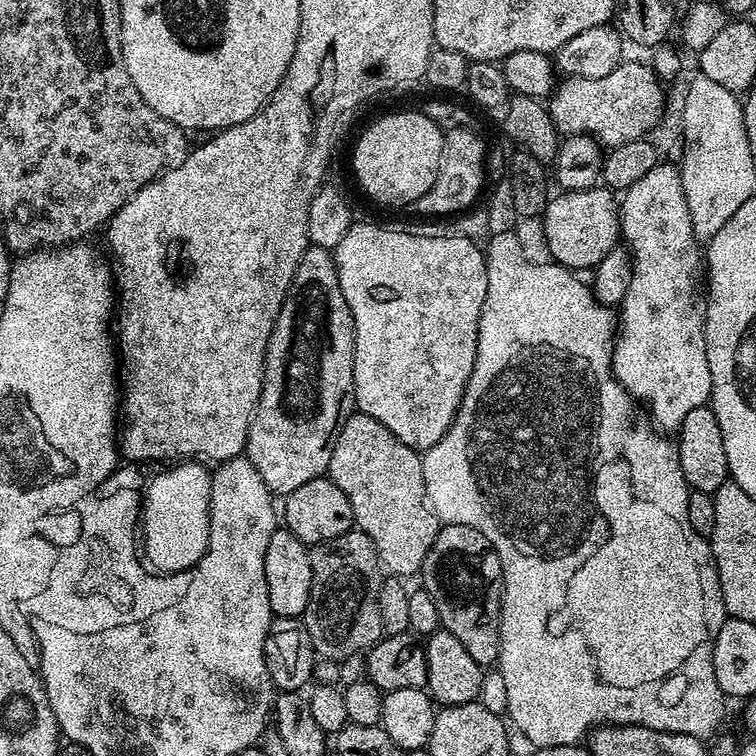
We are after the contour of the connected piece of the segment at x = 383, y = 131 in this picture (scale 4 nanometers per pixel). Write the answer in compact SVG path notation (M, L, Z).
M418 110L412 112L392 112L389 116L380 116L360 137L356 140L356 149L352 152L352 172L356 175L356 180L360 183L360 188L372 200L377 200L380 204L408 204L415 205L418 198L422 198L422 194L426 194L426 190L430 190L430 186L434 186L434 178L438 174L438 162L442 158L442 142L444 141L444 132L434 122L430 122L430 118L426 118Z

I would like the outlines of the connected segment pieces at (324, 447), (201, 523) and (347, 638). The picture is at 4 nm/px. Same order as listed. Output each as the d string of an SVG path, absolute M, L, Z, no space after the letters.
M312 244L298 262L298 270L274 322L264 359L262 390L248 431L246 457L274 494L293 492L298 490L298 486L327 473L334 442L346 418L356 408L355 349L354 318L350 314L350 306L346 306L346 298L338 282L335 255L329 249Z
M180 462L169 472L160 472L144 488L144 508L142 507L142 530L148 540L150 558L158 558L158 566L162 564L162 556L154 554L170 554L170 562L180 560L180 550L186 556L186 575L192 576L208 556L211 549L213 521L213 473L204 469L200 462Z
M353 530L309 547L312 585L302 617L317 656L342 661L367 653L385 635L379 613L380 555L365 532Z

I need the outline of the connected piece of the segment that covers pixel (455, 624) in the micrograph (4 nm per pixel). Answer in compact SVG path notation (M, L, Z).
M444 524L434 538L434 546L430 546L430 554L426 554L426 562L422 569L422 586L434 598L434 606L438 610L440 628L454 634L462 647L481 666L492 666L500 659L500 601L504 590L502 562L498 554L490 546L490 542L474 526L461 524Z

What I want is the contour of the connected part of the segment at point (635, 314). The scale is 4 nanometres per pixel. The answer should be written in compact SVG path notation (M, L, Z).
M661 162L656 164L654 170L650 170L650 174L646 174L646 178L634 182L627 188L625 196L628 197L622 200L622 216L625 221L636 220L633 222L632 228L637 233L632 232L629 236L627 233L626 236L626 240L629 240L627 243L630 245L634 263L632 265L630 286L626 290L624 301L618 305L618 335L612 349L612 375L627 390L633 401L640 403L641 400L648 407L648 412L652 415L653 420L651 420L651 423L657 429L672 434L679 429L680 424L686 418L686 414L690 414L690 410L695 408L705 407L709 403L712 394L712 379L710 378L710 366L706 362L706 334L704 333L708 297L706 295L706 272L702 267L702 244L692 232L692 219L684 201L680 170L675 163L667 164L667 162Z

